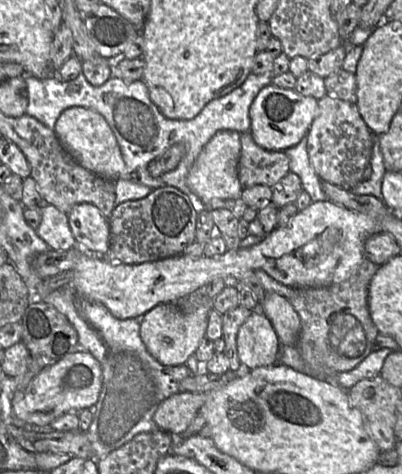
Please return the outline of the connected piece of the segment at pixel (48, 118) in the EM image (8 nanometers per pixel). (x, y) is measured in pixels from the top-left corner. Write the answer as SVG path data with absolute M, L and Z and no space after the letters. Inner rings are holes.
M251 72L244 83L230 93L211 100L201 112L192 119L169 119L151 101L149 91L143 80L127 82L115 75L103 85L91 85L83 73L71 81L61 81L55 76L38 79L25 76L28 91L26 114L34 117L49 129L54 129L59 115L67 108L80 106L100 113L112 129L121 150L125 166L119 179L127 179L146 185L152 190L164 186L173 186L188 197L195 195L188 187L187 178L191 167L204 146L221 130L248 132L251 128L249 109L260 90L272 83L271 75L255 75ZM183 144L185 155L179 164L160 177L152 177L147 171L150 161L162 156L172 145Z

